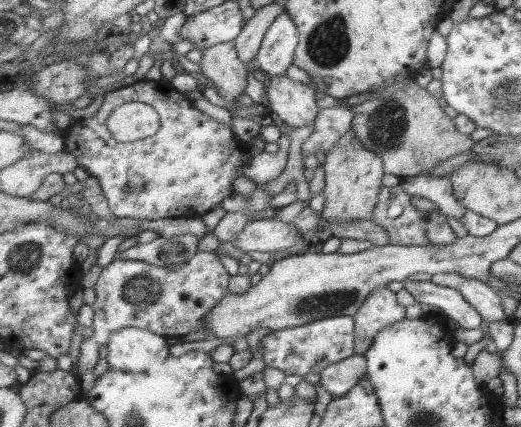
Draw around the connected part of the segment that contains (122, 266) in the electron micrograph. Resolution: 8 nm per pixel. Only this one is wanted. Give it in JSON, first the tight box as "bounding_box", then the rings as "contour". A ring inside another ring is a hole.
{"bounding_box":[75,251,232,376],"contour":[[[198,251],[188,264],[179,270],[170,270],[158,265],[153,266],[145,261],[125,260],[117,257],[110,265],[102,269],[94,286],[96,299],[92,305],[94,308],[93,335],[84,337],[82,342],[75,347],[76,374],[79,376],[94,369],[98,363],[98,347],[108,345],[113,333],[130,326],[135,327],[138,331],[148,330],[165,338],[197,337],[204,329],[205,317],[213,311],[222,298],[229,294],[232,274],[221,260],[221,256],[214,252]]]}

